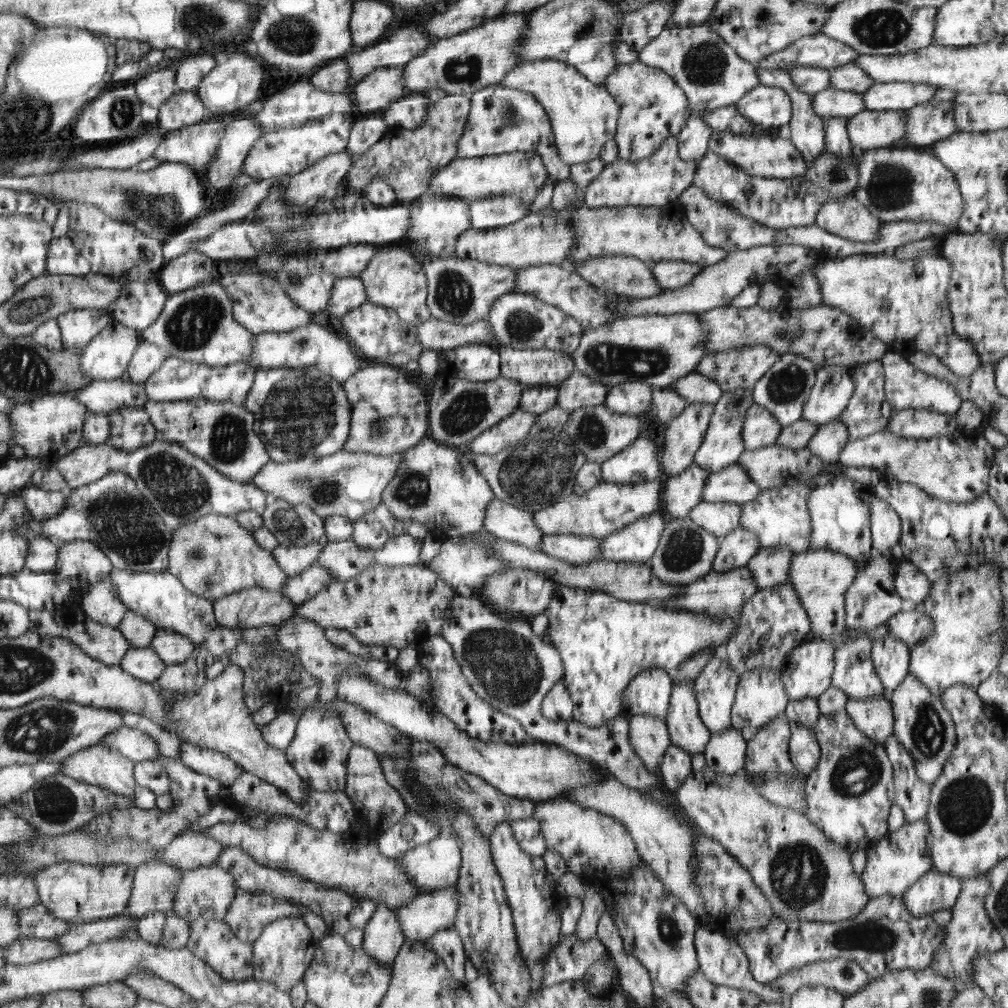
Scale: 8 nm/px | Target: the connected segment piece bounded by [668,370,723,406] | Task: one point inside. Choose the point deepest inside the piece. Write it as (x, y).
(695, 388)

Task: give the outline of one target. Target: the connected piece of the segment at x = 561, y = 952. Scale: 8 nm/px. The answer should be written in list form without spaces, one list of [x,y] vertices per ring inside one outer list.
[[[576,934],[564,936],[544,958],[543,986],[582,979],[592,964],[612,964],[612,961],[611,953],[601,939],[582,939]]]

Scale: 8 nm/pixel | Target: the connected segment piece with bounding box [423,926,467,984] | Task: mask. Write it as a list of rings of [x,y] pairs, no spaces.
[[[454,926],[448,930],[440,930],[423,941],[426,949],[434,951],[444,962],[448,972],[457,980],[458,984],[465,979],[465,962],[467,959],[463,938]]]

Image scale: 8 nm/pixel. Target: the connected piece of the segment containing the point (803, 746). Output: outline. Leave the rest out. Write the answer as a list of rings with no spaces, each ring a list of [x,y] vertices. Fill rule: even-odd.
[[[792,724],[790,754],[793,766],[800,774],[812,773],[820,763],[821,749],[812,729]]]

